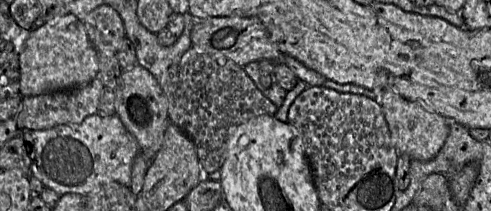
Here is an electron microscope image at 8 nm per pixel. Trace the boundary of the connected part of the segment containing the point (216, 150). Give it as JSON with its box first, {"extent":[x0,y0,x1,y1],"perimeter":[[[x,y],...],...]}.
{"extent":[161,47,278,174],"perimeter":[[[194,47],[169,67],[161,79],[161,87],[168,102],[169,121],[194,143],[204,174],[220,171],[228,139],[236,126],[256,116],[274,116],[278,110],[255,86],[243,67]]]}

